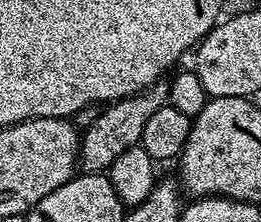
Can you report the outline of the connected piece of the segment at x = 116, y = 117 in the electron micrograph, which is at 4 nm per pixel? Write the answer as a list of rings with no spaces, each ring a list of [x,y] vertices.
[[[163,79],[153,81],[146,89],[133,93],[130,97],[122,97],[118,101],[109,102],[102,114],[87,129],[81,130],[78,143],[78,165],[84,173],[106,173],[116,163],[119,155],[124,155],[132,146],[139,144],[144,135],[144,126],[148,118],[160,111],[162,105],[170,99],[170,82]]]

